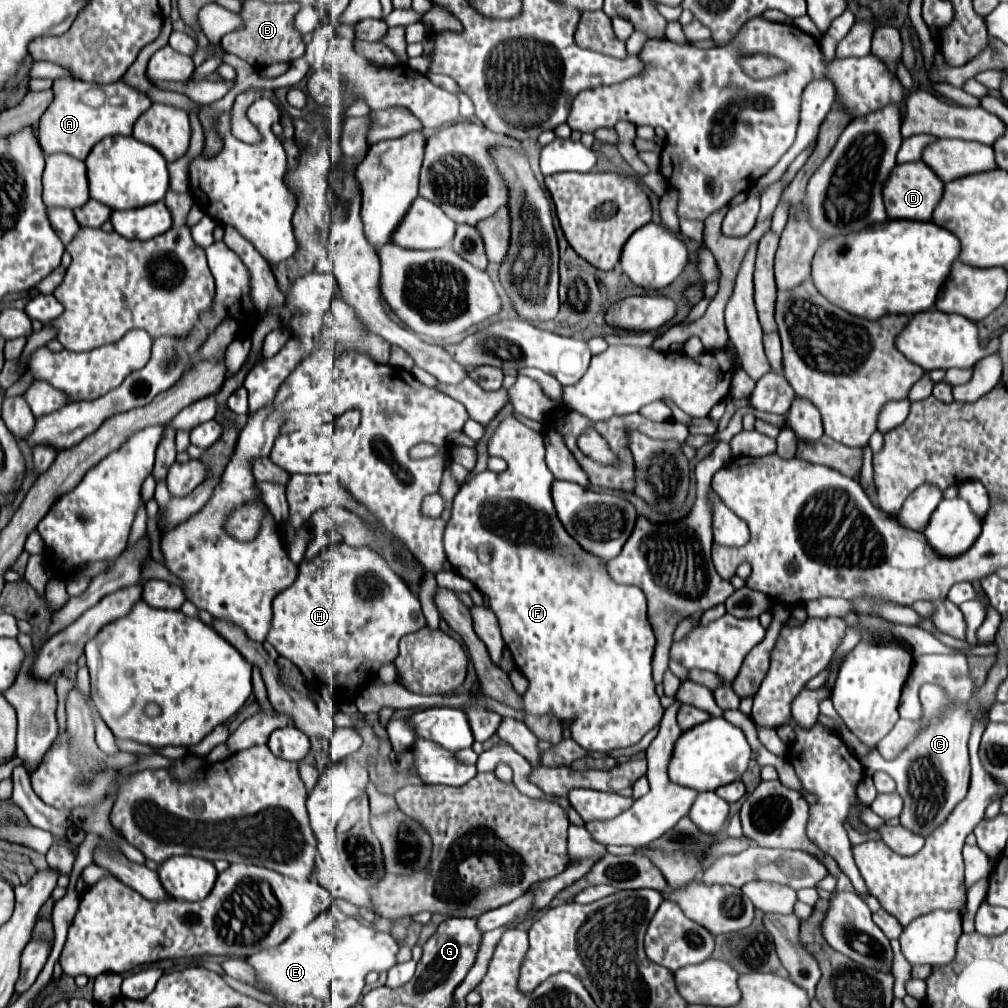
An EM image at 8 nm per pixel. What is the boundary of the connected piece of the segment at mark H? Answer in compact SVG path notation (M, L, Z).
M339 543L339 545L331 545L327 547L327 551L319 553L315 559L311 561L303 561L299 565L299 575L295 579L295 583L291 587L287 587L285 591L281 591L275 599L273 599L273 621L271 621L271 633L267 635L267 641L277 649L279 655L287 657L289 661L293 661L301 673L307 677L307 681L311 683L317 683L317 681L325 681L325 683L319 683L320 687L329 687L331 695L337 699L337 701L347 701L347 699L353 699L371 679L371 675L377 675L379 667L383 663L389 663L397 657L397 643L403 635L407 633L413 633L413 631L419 631L421 627L425 627L425 617L421 613L421 603L419 603L419 597L415 593L411 593L411 589L407 587L407 583L403 579L397 577L397 573L393 573L391 569L387 569L387 563L375 553L371 551L369 547L349 547L345 543Z

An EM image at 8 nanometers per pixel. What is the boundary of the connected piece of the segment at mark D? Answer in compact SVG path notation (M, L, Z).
M915 161L911 165L897 165L887 179L887 187L883 187L883 199L889 219L915 219L915 221L931 221L935 207L943 197L945 183L935 175L935 171L923 161Z

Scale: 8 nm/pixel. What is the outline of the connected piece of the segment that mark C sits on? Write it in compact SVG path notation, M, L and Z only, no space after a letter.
M921 655L915 661L911 677L907 681L939 685L947 695L947 703L915 733L913 741L901 751L897 759L885 761L879 753L869 753L867 757L861 759L861 763L865 767L865 773L885 771L895 779L897 793L905 801L905 809L901 813L903 827L925 837L925 833L929 833L935 825L939 825L939 821L947 817L947 813L951 813L951 809L967 795L969 789L971 767L969 767L967 741L973 725L969 699L975 685L969 673L967 657L943 657L943 655Z

